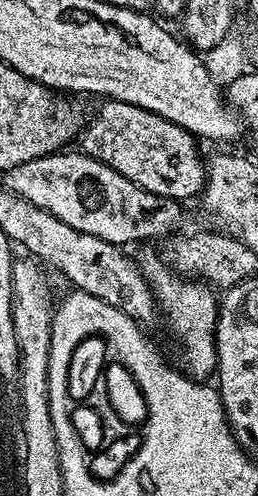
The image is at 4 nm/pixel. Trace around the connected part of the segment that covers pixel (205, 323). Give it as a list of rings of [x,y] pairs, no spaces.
[[[148,255],[144,260],[142,258],[139,260],[138,266],[148,278],[148,283],[156,294],[162,319],[164,315],[173,337],[176,338],[177,345],[180,346],[181,364],[179,363],[179,366],[184,374],[192,379],[207,380],[216,370],[217,292],[203,281],[185,277],[179,270],[169,266],[161,256],[160,259],[156,255]]]

